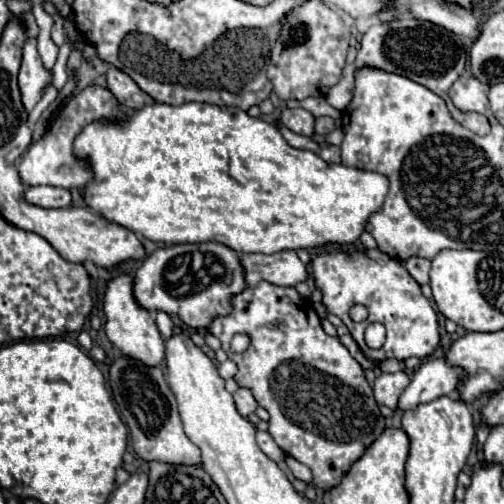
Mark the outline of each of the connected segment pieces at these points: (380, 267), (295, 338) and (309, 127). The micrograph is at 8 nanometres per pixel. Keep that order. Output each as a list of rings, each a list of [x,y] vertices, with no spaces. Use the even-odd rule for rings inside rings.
[[[362,249],[356,253],[344,253],[344,251],[332,251],[332,253],[318,253],[316,259],[312,259],[312,275],[316,287],[322,291],[322,303],[326,309],[334,315],[338,315],[354,341],[360,345],[362,353],[372,361],[382,361],[388,357],[396,359],[408,359],[408,357],[420,357],[426,359],[434,355],[440,343],[438,333],[438,319],[436,311],[428,303],[428,299],[422,295],[420,285],[412,279],[412,275],[404,269],[404,265],[380,249]],[[354,303],[362,303],[368,307],[368,321],[366,323],[354,323],[348,317],[348,309]],[[370,323],[382,323],[386,327],[386,341],[380,349],[370,349],[364,341],[364,329]]]
[[[262,281],[256,287],[246,287],[242,293],[232,295],[230,303],[232,311],[228,315],[214,317],[208,331],[220,339],[228,359],[236,363],[238,373],[234,379],[238,387],[250,389],[256,403],[270,413],[268,433],[284,455],[294,457],[312,469],[312,485],[320,489],[334,487],[386,427],[378,403],[372,397],[372,387],[364,379],[364,369],[356,359],[352,359],[350,351],[338,337],[328,337],[324,333],[314,305],[298,295],[294,287],[278,287]],[[236,333],[250,337],[250,345],[244,353],[230,351],[230,341]]]
[[[302,107],[284,109],[280,121],[282,121],[284,127],[288,127],[290,131],[294,131],[298,135],[308,135],[310,137],[314,133],[314,117],[312,117],[312,113],[308,113]]]

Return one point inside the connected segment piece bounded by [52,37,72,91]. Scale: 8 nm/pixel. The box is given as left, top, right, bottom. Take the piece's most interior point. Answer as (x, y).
(60, 69)

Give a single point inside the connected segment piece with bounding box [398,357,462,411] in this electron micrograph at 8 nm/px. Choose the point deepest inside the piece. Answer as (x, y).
(434, 378)

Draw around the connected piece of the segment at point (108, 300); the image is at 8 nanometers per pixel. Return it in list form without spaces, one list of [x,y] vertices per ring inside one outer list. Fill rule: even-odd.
[[[120,275],[108,283],[106,297],[104,297],[104,313],[106,313],[106,325],[104,325],[106,337],[124,357],[136,359],[136,361],[144,363],[146,367],[164,369],[164,355],[166,355],[164,339],[160,337],[154,317],[146,309],[140,309],[140,305],[136,305],[136,299],[132,295],[132,277],[130,275]]]

